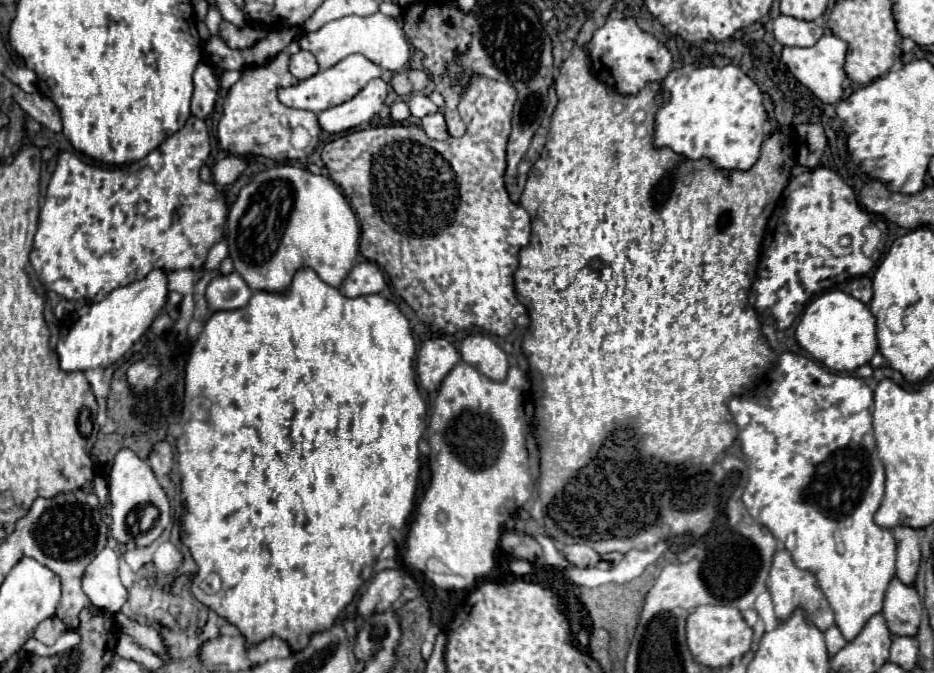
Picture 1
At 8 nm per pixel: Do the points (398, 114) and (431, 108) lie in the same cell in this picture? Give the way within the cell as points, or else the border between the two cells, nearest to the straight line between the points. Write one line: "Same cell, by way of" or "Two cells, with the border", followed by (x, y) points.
Two cells, with the border (406, 98), (408, 106), (410, 107), (412, 120)

